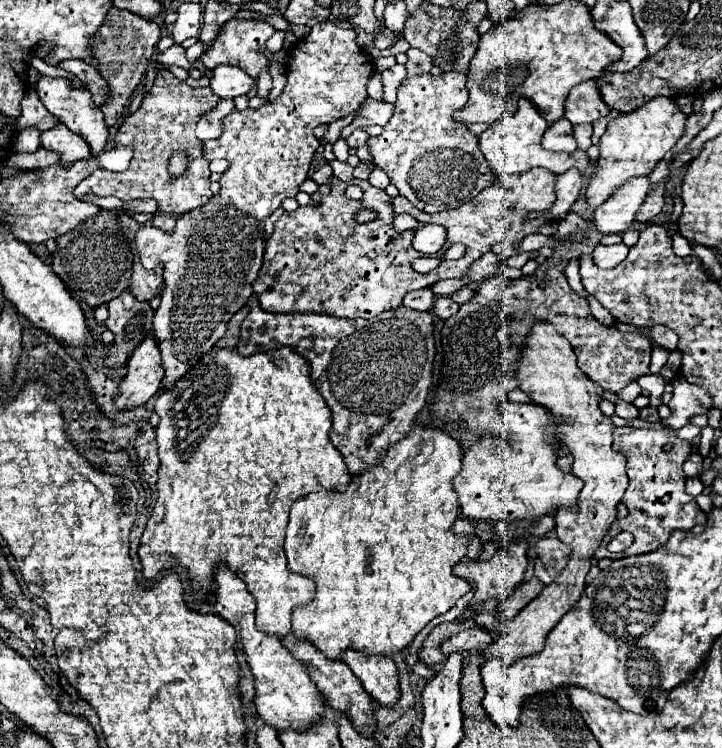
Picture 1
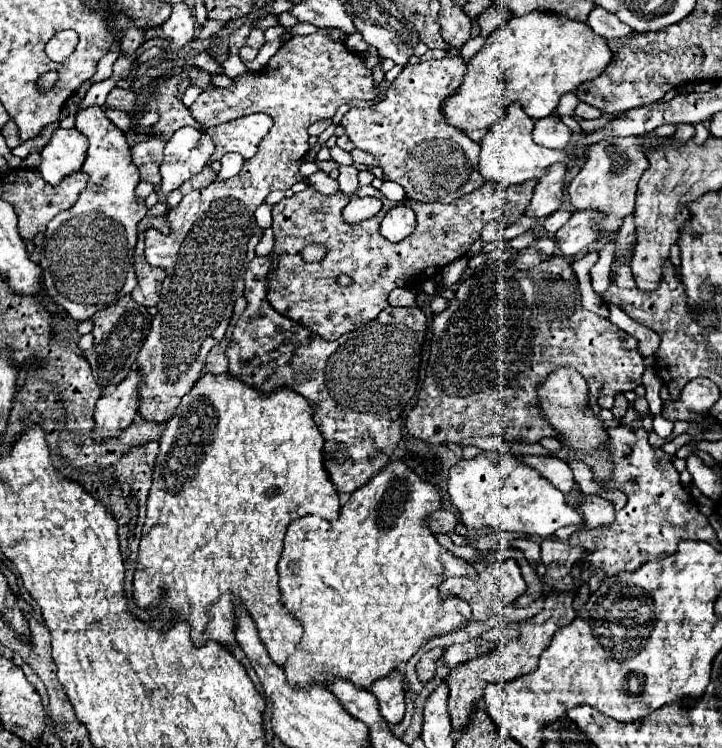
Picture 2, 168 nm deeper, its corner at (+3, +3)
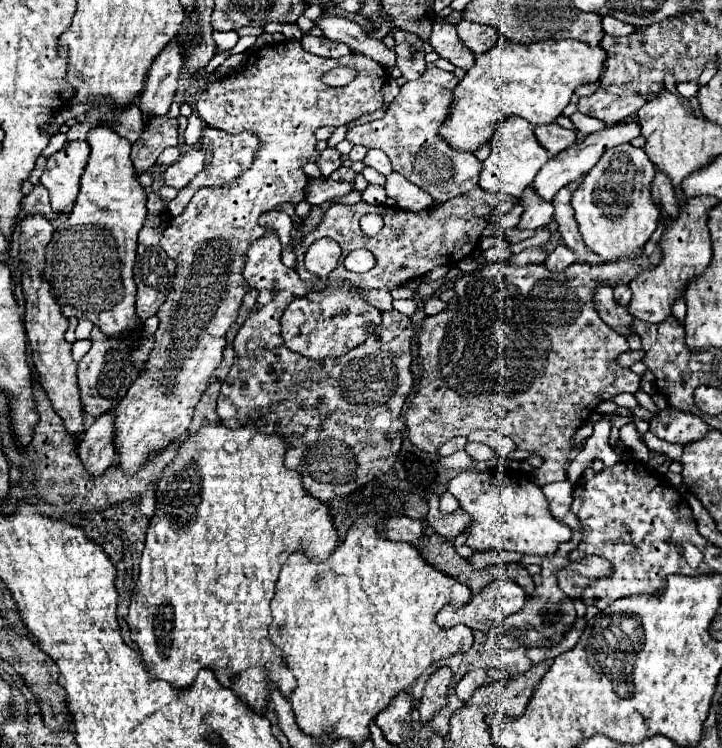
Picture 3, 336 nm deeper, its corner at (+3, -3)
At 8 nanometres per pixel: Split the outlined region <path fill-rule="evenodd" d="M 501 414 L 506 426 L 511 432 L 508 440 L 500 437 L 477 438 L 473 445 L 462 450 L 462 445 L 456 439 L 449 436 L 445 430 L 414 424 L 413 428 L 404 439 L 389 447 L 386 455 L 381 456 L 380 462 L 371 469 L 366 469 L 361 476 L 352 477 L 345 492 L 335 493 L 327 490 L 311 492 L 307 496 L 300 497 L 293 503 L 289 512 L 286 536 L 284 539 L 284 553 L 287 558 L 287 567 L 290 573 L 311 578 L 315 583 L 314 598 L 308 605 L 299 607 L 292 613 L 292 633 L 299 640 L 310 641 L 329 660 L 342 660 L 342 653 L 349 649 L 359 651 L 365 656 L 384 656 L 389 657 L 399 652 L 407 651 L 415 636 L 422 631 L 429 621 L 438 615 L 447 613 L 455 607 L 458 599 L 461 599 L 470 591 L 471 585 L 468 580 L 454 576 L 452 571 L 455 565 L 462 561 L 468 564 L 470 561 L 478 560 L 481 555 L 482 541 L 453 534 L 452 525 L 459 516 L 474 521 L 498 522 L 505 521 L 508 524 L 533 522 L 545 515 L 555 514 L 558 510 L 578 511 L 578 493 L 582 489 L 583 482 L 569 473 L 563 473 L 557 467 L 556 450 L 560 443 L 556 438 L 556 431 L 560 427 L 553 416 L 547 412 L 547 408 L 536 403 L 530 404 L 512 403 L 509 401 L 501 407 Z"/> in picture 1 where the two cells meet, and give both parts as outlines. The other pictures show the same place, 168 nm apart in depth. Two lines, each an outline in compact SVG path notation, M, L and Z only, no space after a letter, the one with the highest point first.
M509 401L501 407L501 414L511 432L508 440L500 437L477 438L473 445L466 448L463 454L461 470L453 479L452 487L457 493L460 514L474 521L498 522L508 524L533 522L545 515L555 514L558 510L578 511L578 493L583 482L569 473L563 473L557 467L556 450L560 443L556 431L560 427L547 408L536 403L512 403Z
M414 424L413 428L404 439L389 447L386 455L381 456L380 462L371 469L366 469L361 476L352 477L345 492L335 493L327 490L311 492L307 496L300 497L293 503L289 512L286 536L284 539L284 553L287 558L287 567L290 573L311 578L315 583L314 598L308 605L299 607L292 613L292 633L299 640L310 641L329 660L342 660L342 653L349 649L359 651L365 656L389 657L399 652L407 651L415 636L422 631L429 621L438 615L447 613L455 607L458 599L461 599L470 591L468 580L454 576L452 571L455 565L462 561L468 564L478 560L481 555L482 541L453 534L452 525L460 514L459 500L452 482L461 470L464 451L462 445L456 439L449 436L445 430Z

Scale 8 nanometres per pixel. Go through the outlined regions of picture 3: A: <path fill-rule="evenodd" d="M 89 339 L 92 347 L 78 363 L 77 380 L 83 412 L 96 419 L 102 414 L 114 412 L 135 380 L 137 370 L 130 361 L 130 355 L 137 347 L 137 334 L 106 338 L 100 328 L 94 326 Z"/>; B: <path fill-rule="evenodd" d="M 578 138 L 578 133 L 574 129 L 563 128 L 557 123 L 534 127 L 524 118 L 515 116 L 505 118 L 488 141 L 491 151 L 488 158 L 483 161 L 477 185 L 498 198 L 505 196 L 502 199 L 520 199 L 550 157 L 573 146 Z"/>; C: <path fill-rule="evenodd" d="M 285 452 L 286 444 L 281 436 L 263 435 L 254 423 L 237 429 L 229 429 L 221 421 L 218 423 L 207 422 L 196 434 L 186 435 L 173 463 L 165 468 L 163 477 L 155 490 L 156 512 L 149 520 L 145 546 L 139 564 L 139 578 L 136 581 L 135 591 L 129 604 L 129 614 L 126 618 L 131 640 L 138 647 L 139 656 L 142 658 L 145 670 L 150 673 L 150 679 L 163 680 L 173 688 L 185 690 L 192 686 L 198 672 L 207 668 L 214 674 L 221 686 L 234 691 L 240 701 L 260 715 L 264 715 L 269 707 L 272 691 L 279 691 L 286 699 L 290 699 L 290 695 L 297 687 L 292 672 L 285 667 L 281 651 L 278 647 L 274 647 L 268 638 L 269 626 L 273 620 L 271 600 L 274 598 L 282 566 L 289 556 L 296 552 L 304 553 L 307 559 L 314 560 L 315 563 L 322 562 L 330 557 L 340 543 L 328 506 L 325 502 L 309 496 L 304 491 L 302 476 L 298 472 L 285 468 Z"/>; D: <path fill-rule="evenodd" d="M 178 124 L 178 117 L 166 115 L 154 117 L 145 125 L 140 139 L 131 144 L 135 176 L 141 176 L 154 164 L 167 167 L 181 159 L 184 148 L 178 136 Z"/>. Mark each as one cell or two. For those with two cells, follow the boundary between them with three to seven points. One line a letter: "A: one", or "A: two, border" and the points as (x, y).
A: one
B: two, border (535, 127), (533, 132), (551, 156)
C: one
D: two, border (180, 146), (171, 145), (166, 147), (157, 156), (155, 163)

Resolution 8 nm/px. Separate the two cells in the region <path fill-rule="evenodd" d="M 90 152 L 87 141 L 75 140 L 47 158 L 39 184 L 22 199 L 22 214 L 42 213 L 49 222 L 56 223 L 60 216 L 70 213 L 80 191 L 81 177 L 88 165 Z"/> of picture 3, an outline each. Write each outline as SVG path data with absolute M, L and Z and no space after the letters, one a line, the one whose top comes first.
M75 140L47 158L39 184L48 191L51 208L60 216L72 211L90 152L87 141Z
M40 184L33 188L32 192L22 199L22 214L42 213L49 222L56 223L60 215L51 208L48 191Z

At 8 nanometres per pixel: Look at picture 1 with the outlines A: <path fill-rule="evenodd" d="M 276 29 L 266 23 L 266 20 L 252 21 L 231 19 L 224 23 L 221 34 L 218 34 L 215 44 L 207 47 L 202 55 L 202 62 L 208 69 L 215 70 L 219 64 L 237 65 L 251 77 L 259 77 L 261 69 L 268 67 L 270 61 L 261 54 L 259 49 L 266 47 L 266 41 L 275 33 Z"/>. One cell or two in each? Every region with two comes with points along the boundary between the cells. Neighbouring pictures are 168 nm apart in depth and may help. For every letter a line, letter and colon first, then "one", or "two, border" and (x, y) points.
A: one

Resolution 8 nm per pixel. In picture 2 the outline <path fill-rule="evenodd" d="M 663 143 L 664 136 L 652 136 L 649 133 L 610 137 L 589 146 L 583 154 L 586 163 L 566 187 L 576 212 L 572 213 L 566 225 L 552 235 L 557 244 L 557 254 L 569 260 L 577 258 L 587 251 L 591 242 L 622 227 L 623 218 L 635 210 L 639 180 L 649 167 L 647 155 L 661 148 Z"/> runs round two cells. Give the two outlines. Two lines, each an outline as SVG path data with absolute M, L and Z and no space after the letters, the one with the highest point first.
M652 134L627 137L610 137L595 142L583 157L585 164L580 172L572 178L566 187L569 200L576 210L597 209L606 214L606 219L598 226L600 237L618 231L623 224L623 218L633 214L640 177L649 167L647 155L659 149L665 143L664 136Z
M590 208L575 211L570 221L552 235L557 244L557 254L569 260L581 256L588 245L600 237L598 226L606 219L602 210Z

